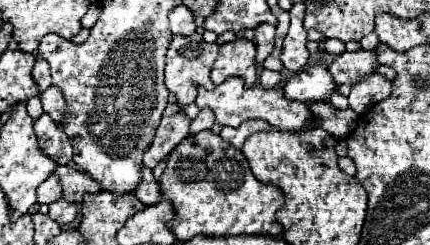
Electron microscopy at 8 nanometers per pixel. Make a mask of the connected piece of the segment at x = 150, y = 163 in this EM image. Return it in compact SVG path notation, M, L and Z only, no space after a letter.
M176 113L172 117L162 117L158 129L156 129L156 137L150 145L150 149L144 153L144 165L154 169L162 159L168 157L168 153L184 139L188 137L188 129L190 129L190 119L184 113Z

